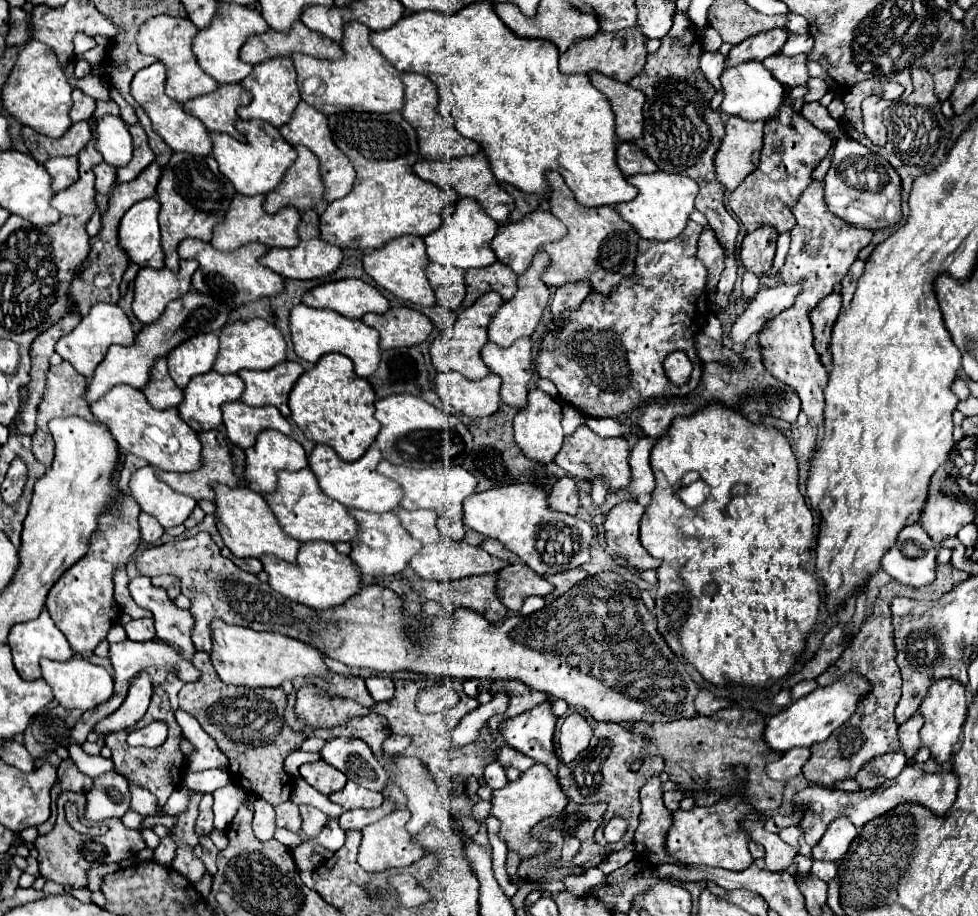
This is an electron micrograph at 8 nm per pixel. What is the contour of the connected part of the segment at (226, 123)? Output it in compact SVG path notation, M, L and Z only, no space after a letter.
M218 84L218 88L212 94L196 96L182 104L182 108L188 114L194 114L208 130L224 132L236 138L242 138L236 128L236 108L246 106L250 102L248 90L242 88L242 84Z

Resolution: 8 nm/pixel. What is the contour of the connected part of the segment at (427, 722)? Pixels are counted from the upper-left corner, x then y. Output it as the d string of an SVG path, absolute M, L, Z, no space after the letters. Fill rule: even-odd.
M394 680L394 686L396 686L396 692L392 696L392 700L388 702L376 702L370 710L374 710L376 714L384 714L388 718L388 726L392 734L408 734L412 736L412 744L402 752L404 756L414 756L414 758L420 758L424 762L424 766L432 772L436 784L438 784L438 790L448 798L448 804L450 804L450 810L454 812L456 818L460 818L462 814L470 816L470 810L472 806L480 800L476 796L476 790L478 790L478 778L482 776L484 772L484 766L488 766L488 762L492 760L484 760L482 754L486 754L478 740L464 746L464 748L454 748L450 738L448 738L448 732L452 728L458 726L458 722L462 720L462 716L466 716L470 710L474 710L478 706L478 702L470 696L466 696L460 686L458 686L458 704L448 708L448 710L442 710L442 712L436 712L436 714L420 714L414 706L414 700L416 700L416 694L420 690L420 682L412 682L412 680ZM400 684L406 684L406 690L402 690Z

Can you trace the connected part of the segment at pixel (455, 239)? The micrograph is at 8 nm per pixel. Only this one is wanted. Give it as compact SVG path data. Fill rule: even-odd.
M462 198L458 200L454 212L444 216L440 228L436 228L432 234L424 238L426 254L430 260L444 266L456 266L462 270L484 268L496 262L496 256L490 248L490 240L496 236L496 232L498 224L492 218L488 218L488 214L484 214L482 206L478 206L478 202L474 202L472 198Z

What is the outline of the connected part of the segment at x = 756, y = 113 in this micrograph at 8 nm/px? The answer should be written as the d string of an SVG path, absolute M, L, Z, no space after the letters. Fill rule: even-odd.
M744 62L734 68L728 68L720 76L722 88L724 88L724 102L722 102L722 112L740 116L744 120L756 122L756 120L772 120L776 118L776 112L780 110L780 104L786 100L784 98L784 86L776 82L776 78L760 64L760 62Z

